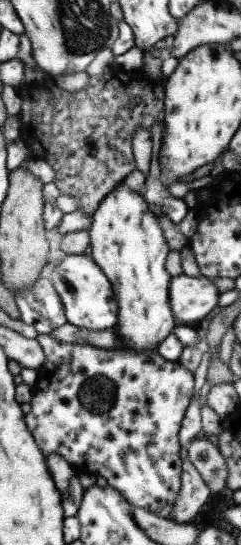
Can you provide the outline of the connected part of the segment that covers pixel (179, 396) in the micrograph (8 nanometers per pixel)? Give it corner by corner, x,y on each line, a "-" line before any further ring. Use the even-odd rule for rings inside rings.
38,334
35,337
42,348
45,360
36,370
36,381
31,386
32,395
29,401
30,411
25,415
25,424
38,449
43,456
56,453
64,458
68,465
74,469
77,475
104,477
107,485
116,489
124,499
134,508
146,508
148,512
161,518
170,519
170,510
172,510
173,501
176,500
176,492
180,488
180,472
182,471
181,459
179,456
178,431
180,423
189,405
192,396
194,383
194,374
188,368
180,366
178,361
166,361
152,350
126,350
118,346
112,348
97,348
92,344
73,344
60,342
54,336
48,334

